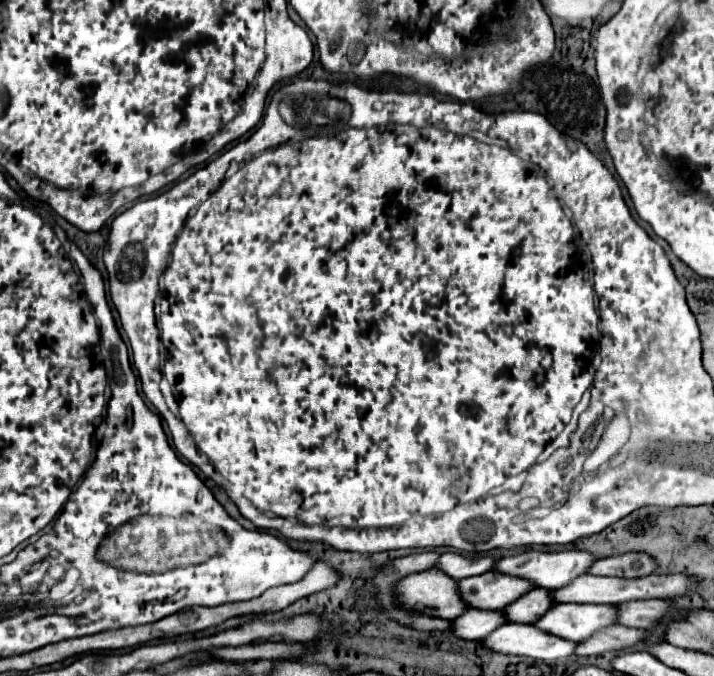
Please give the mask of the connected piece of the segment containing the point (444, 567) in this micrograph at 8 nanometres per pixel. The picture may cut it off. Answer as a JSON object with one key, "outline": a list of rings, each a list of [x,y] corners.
{"outline":[[[446,552],[438,558],[438,562],[434,564],[436,570],[448,574],[454,580],[462,580],[462,578],[470,578],[470,576],[478,576],[484,574],[492,568],[496,560],[490,556],[482,556],[482,558],[466,558],[454,552]]]}

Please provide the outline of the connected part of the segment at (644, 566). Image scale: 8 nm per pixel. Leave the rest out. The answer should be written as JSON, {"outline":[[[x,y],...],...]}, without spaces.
{"outline":[[[634,554],[628,556],[612,556],[608,560],[596,560],[588,574],[594,576],[616,576],[616,578],[642,578],[656,570],[656,562],[648,554]]]}

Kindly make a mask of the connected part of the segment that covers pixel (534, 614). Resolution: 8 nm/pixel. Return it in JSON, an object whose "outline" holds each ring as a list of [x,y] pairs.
{"outline":[[[532,588],[506,608],[502,608],[506,622],[514,624],[534,624],[546,610],[550,608],[548,604],[548,592],[544,588]]]}

